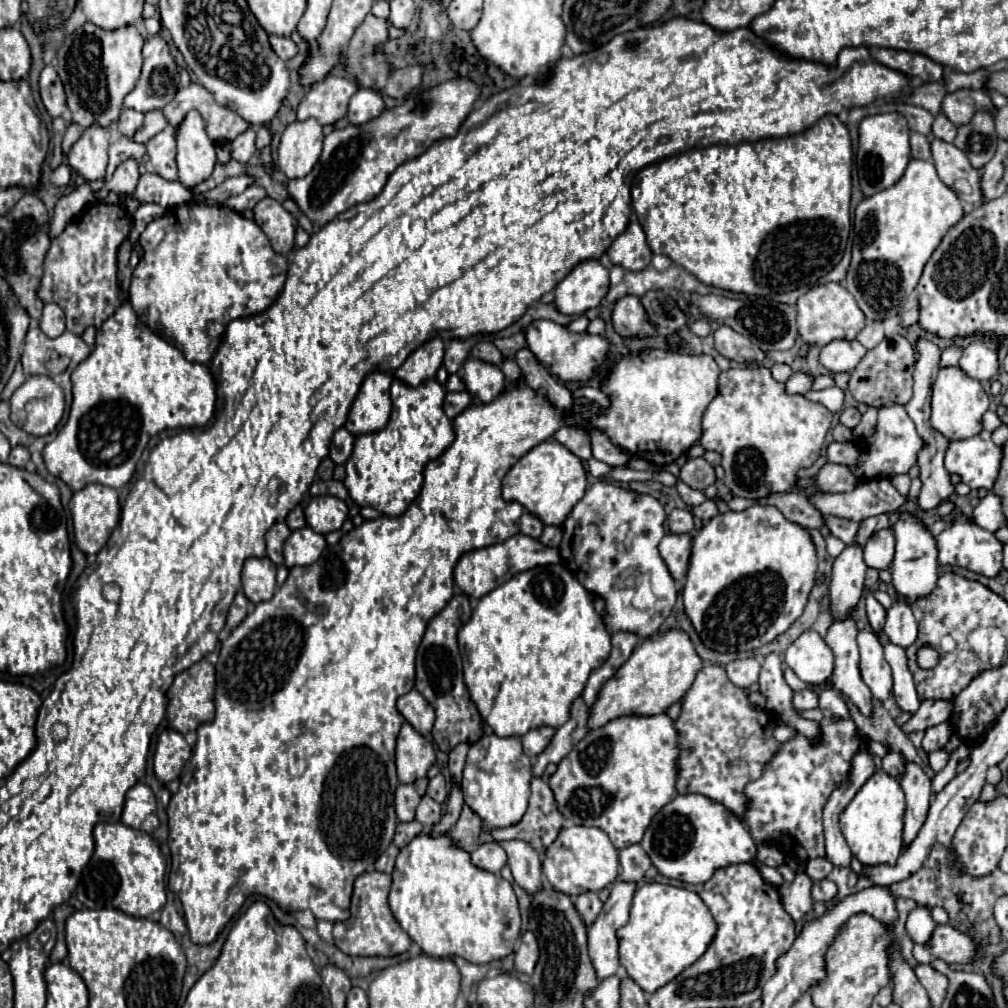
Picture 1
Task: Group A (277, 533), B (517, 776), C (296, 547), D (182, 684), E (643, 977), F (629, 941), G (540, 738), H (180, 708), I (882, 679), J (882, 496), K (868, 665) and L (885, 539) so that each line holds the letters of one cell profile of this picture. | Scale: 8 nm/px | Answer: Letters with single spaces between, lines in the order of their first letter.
A
B
C
D H
E F
G
I K
J
L

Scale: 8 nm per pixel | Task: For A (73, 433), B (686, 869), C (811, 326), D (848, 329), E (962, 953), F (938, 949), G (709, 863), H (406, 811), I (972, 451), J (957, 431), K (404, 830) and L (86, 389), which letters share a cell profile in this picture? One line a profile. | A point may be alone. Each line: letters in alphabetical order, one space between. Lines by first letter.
A L
B G
C D
E F
H
I
J
K

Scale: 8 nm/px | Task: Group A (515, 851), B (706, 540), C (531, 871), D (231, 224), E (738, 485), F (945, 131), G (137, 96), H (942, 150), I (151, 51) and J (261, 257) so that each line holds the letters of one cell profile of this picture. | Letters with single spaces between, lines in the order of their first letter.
A C
B
D J
E
F
G I
H

